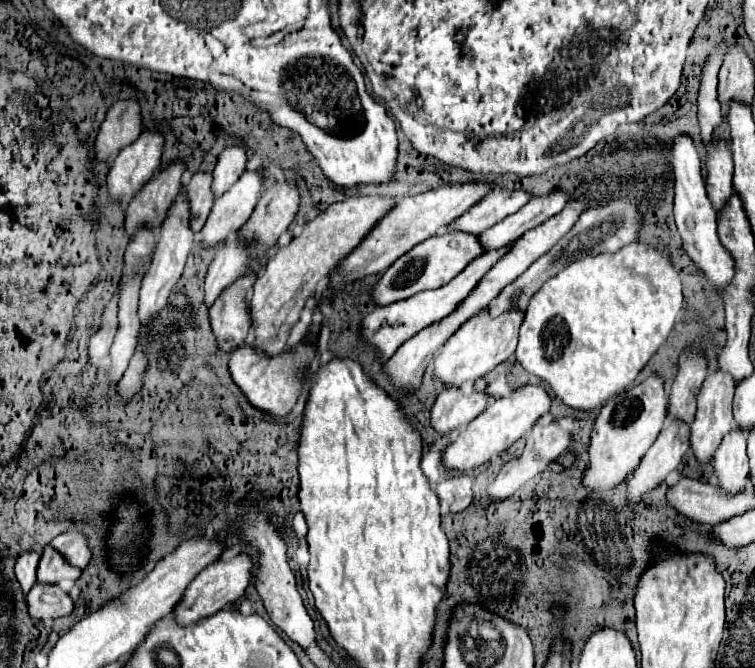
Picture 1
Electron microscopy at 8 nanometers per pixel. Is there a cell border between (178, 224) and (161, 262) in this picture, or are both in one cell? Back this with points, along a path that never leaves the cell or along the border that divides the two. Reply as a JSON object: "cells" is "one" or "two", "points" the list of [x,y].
{"cells":"one","points":[[162,242]]}

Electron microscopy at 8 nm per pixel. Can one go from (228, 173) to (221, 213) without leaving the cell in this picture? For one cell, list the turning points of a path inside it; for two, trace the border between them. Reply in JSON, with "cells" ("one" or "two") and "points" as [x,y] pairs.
{"cells":"two","points":[[215,198],[221,197],[230,189],[245,171]]}

